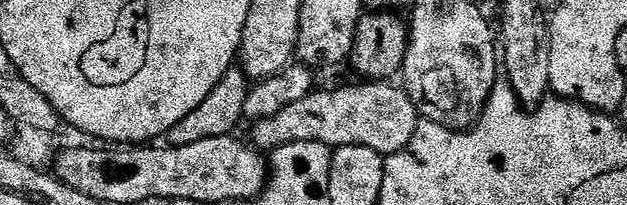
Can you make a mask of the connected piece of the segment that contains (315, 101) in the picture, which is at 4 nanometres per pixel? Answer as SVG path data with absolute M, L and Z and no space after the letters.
M361 80L356 83L356 87L351 90L347 84L340 85L335 90L314 89L305 98L299 99L273 118L258 121L257 139L258 147L272 152L276 146L291 144L299 140L315 140L327 144L331 148L338 146L366 146L382 156L388 156L406 150L415 136L415 130L419 121L417 106L411 101L408 94L400 85L392 86L394 83L389 80Z

